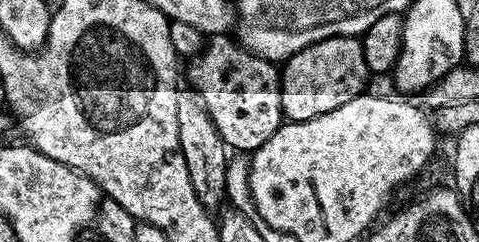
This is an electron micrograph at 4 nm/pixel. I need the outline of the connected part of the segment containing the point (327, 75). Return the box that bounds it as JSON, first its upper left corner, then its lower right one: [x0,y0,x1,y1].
[279,37,369,121]

